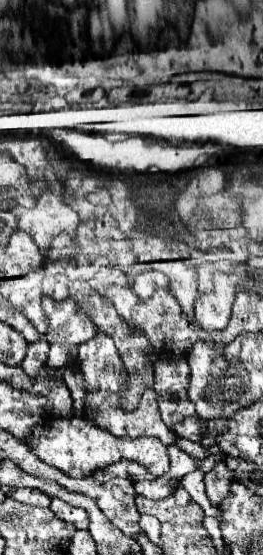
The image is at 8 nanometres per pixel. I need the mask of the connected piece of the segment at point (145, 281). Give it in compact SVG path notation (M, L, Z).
M156 271L138 275L136 281L134 281L134 285L132 285L134 293L136 293L142 301L150 299L150 295L152 295L158 287L168 287L168 279L166 279L162 273L156 273Z

